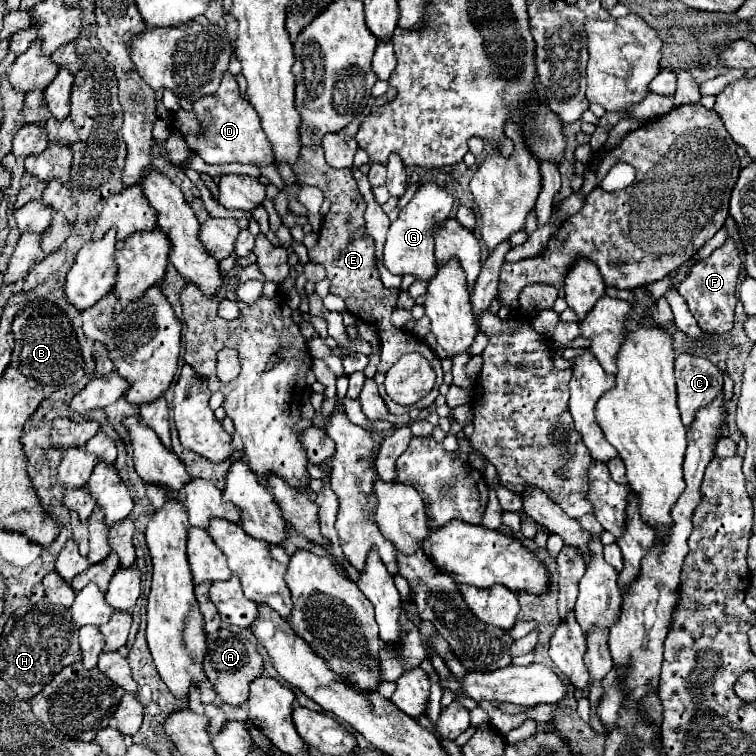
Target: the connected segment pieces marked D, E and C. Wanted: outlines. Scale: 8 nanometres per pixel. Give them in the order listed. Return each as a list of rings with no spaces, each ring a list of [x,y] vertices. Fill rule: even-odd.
[[[226,73],[214,95],[202,97],[194,103],[192,111],[178,111],[174,115],[174,129],[182,133],[188,147],[202,157],[204,163],[246,163],[246,165],[270,165],[274,163],[272,145],[260,127],[260,119],[254,107],[240,97],[236,79]]]
[[[302,147],[300,157],[296,159],[294,165],[296,165],[294,171],[296,171],[298,181],[304,183],[304,185],[318,187],[324,193],[324,197],[330,201],[330,211],[322,219],[318,245],[308,251],[310,261],[322,263],[326,267],[328,279],[332,281],[330,293],[342,297],[348,311],[354,317],[358,317],[364,323],[372,323],[378,329],[378,335],[380,335],[380,365],[378,365],[378,373],[376,373],[374,381],[380,389],[380,397],[386,401],[390,413],[394,413],[394,415],[408,413],[410,409],[414,408],[419,410],[428,408],[436,400],[439,395],[439,387],[442,385],[442,375],[444,373],[442,373],[442,367],[440,367],[440,359],[434,355],[434,351],[424,341],[420,341],[420,337],[416,337],[414,333],[406,333],[404,329],[396,329],[390,323],[390,315],[392,315],[392,311],[396,307],[396,301],[398,301],[398,289],[386,289],[380,281],[380,273],[378,273],[376,263],[374,263],[374,241],[366,233],[366,227],[364,227],[366,201],[358,191],[358,185],[352,177],[352,169],[332,169],[324,161],[322,147]],[[412,351],[424,355],[432,363],[432,369],[436,371],[436,383],[433,390],[416,404],[402,406],[390,401],[390,397],[386,395],[384,377],[386,377],[386,371],[396,363],[396,357],[402,357],[404,353],[412,353]]]
[[[688,353],[676,357],[674,375],[678,385],[678,409],[682,413],[682,423],[690,427],[696,411],[710,405],[720,395],[724,377],[714,363]]]

